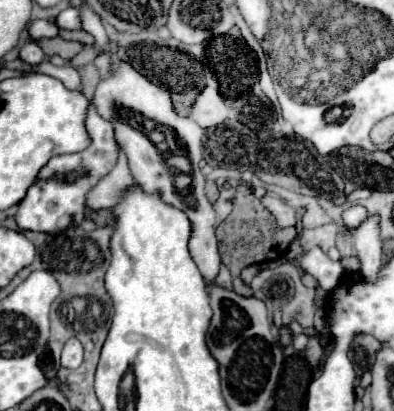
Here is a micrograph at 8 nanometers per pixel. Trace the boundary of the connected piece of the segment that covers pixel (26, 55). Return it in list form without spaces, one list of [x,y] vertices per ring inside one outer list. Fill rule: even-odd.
[[[29,41],[21,47],[21,53],[19,53],[19,59],[29,63],[29,65],[37,65],[45,59],[45,53],[41,51],[41,47],[35,43],[35,41]]]

